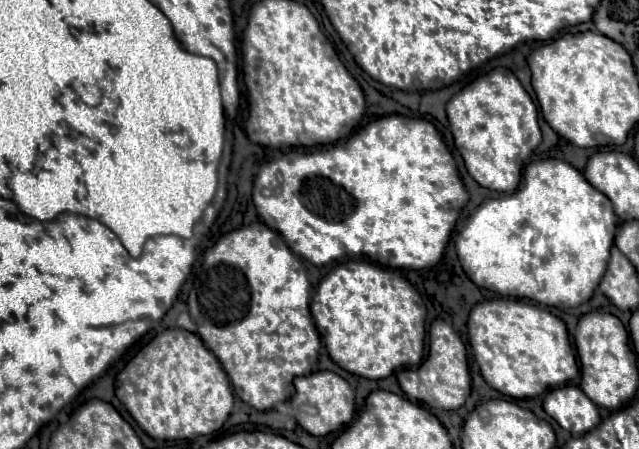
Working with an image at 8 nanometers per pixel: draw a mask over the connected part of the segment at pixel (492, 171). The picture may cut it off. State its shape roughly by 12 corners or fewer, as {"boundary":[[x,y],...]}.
{"boundary":[[508,68],[446,104],[470,176],[514,192],[542,142]]}

